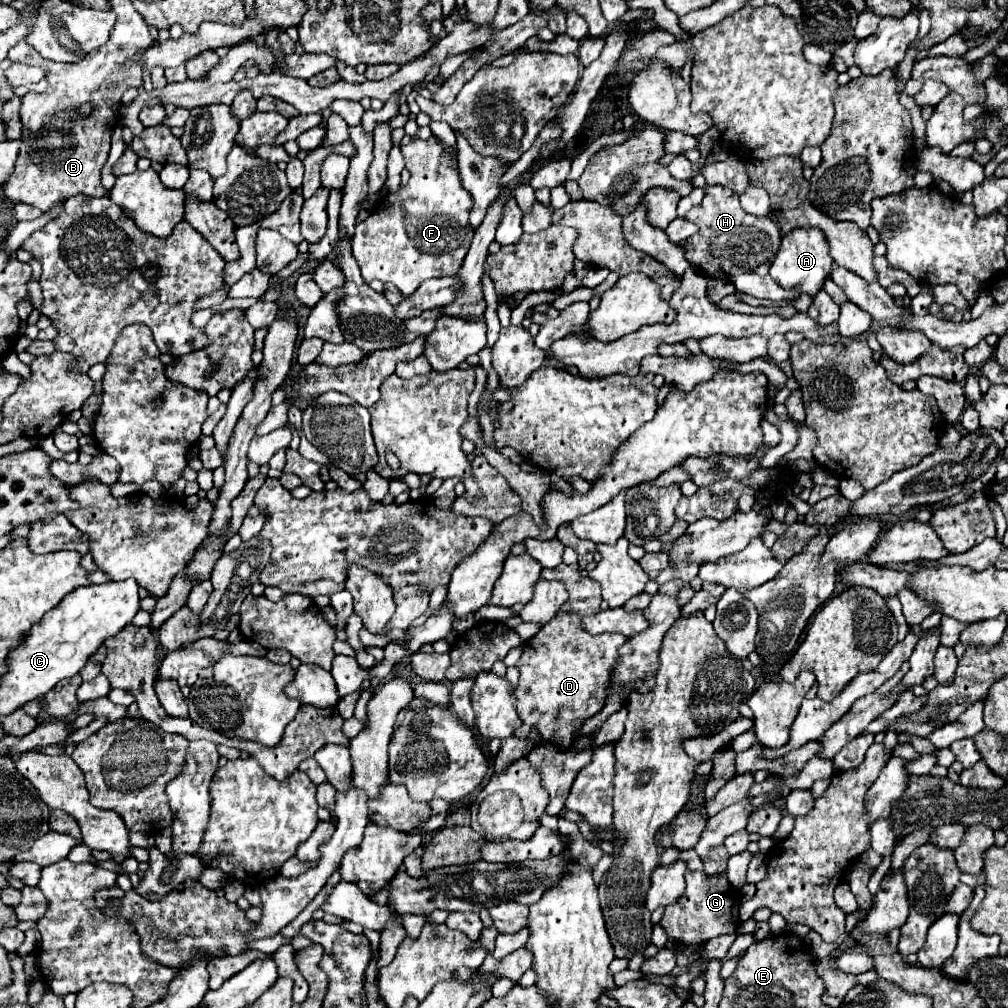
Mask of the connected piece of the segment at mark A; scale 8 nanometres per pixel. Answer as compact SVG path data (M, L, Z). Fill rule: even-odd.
M795 228L789 234L783 234L781 246L771 264L769 276L785 290L801 286L801 292L815 296L823 288L823 282L831 270L831 264L833 264L833 258L829 256L829 246L823 232L819 232L817 228Z

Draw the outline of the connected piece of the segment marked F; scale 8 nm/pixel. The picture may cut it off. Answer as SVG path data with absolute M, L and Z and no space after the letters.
M431 136L429 140L413 140L411 144L401 146L401 154L407 160L407 170L411 172L411 178L395 194L389 194L381 202L381 206L371 212L367 220L357 224L353 256L367 284L371 280L391 282L399 288L403 296L411 296L419 288L419 284L429 278L443 278L457 274L475 230L469 224L471 196L467 194L467 190L463 190L459 170L455 164L455 150L443 146L437 136Z

